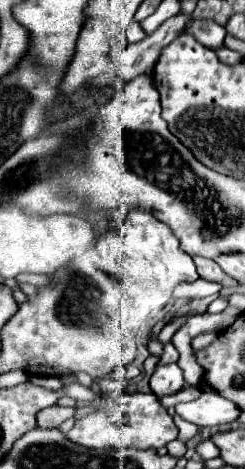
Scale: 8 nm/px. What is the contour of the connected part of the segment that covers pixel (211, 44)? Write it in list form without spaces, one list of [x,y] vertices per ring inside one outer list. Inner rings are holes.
[[[191,20],[185,28],[185,32],[191,32],[203,46],[207,48],[223,48],[223,40],[225,40],[225,28],[219,26],[213,20]]]

